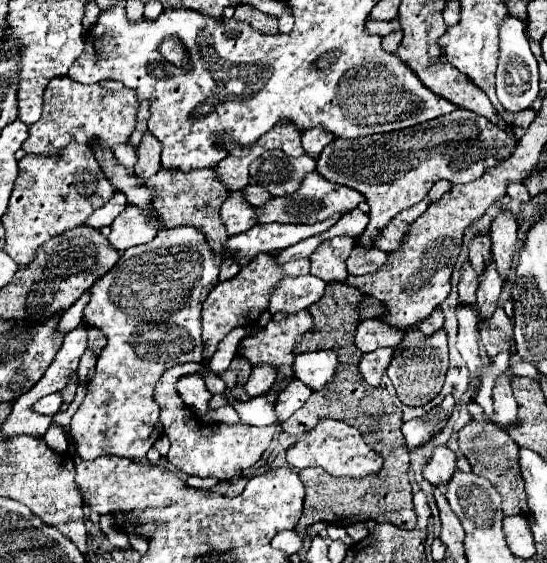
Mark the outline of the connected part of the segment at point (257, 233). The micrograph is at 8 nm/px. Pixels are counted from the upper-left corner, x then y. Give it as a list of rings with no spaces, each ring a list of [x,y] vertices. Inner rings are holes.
[[[333,215],[327,221],[315,223],[315,225],[283,225],[283,223],[259,223],[251,227],[245,233],[239,233],[227,241],[227,251],[233,253],[233,257],[245,265],[249,263],[257,253],[263,251],[281,251],[285,247],[291,247],[311,235],[327,231],[331,225],[335,225],[341,219],[341,215]]]

